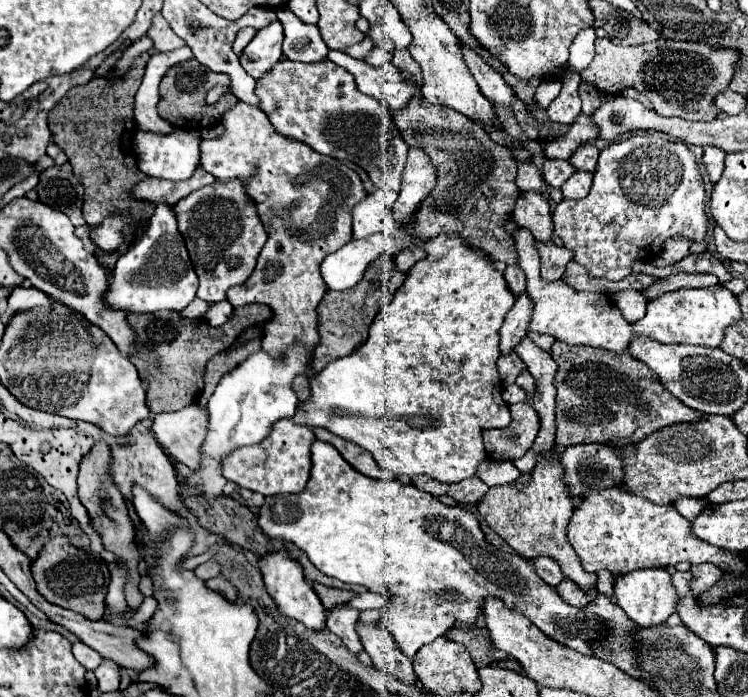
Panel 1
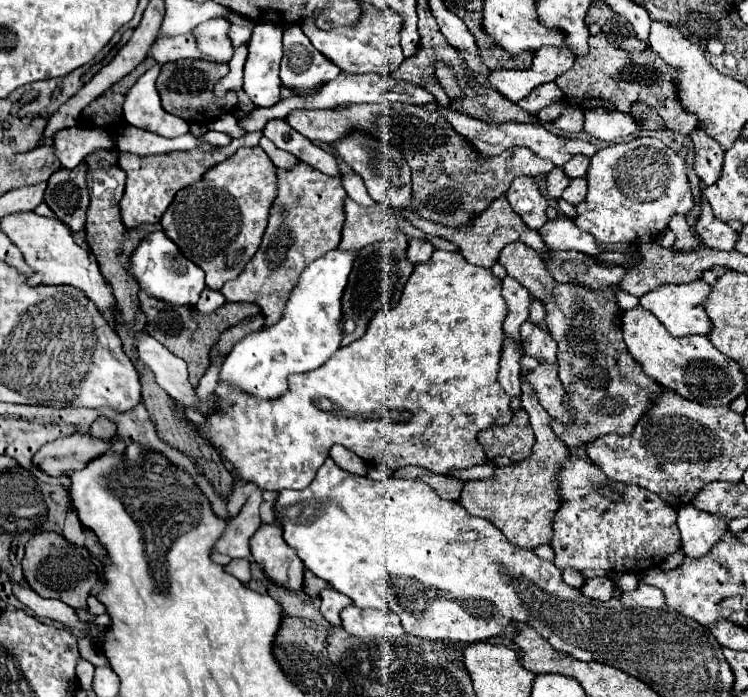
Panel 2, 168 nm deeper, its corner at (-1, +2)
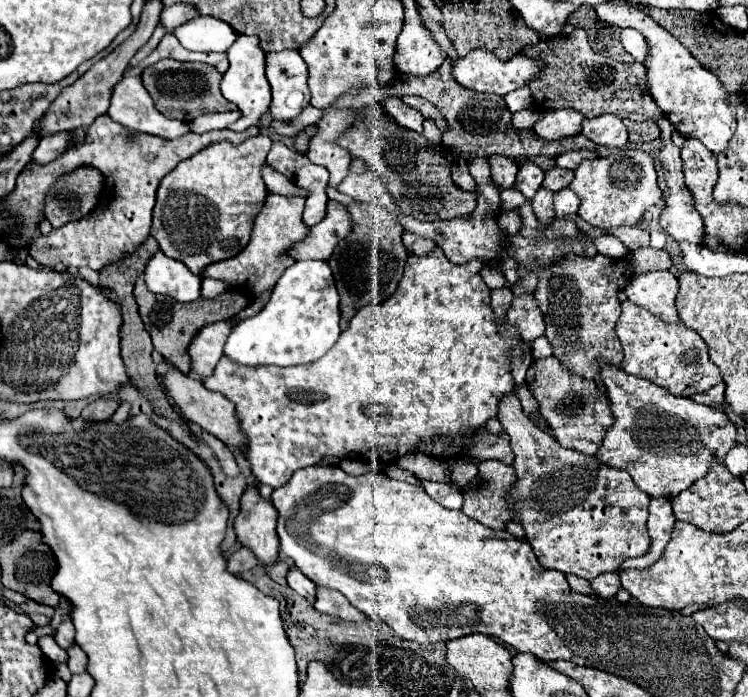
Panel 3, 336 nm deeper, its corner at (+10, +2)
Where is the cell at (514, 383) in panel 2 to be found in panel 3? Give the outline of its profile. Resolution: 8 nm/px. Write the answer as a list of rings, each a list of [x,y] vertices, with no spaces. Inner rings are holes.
[[[516,392],[502,396],[498,408],[504,408],[500,414],[500,422],[504,424],[504,432],[510,436],[510,446],[516,456],[514,470],[518,476],[518,484],[514,496],[518,498],[518,522],[522,524],[528,544],[532,546],[538,562],[544,568],[592,580],[598,574],[616,572],[626,558],[644,556],[650,550],[652,540],[646,528],[650,498],[634,484],[628,472],[610,468],[594,456],[562,448],[548,432],[542,432],[538,426],[532,424],[532,420],[524,414]]]

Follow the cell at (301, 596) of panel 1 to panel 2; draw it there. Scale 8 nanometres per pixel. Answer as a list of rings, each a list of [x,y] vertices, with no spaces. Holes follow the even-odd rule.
[[[275,520],[273,524],[261,524],[257,532],[251,536],[251,556],[265,570],[265,574],[277,584],[293,590],[301,598],[309,598],[303,592],[303,562],[297,552],[283,540],[281,524]]]

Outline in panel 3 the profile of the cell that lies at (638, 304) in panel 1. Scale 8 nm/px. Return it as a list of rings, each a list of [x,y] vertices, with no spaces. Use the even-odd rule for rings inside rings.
[[[626,300],[622,304],[622,314],[616,322],[616,334],[624,348],[624,360],[620,368],[626,374],[646,378],[656,386],[666,388],[674,396],[692,398],[694,394],[704,394],[712,386],[722,382],[718,368],[708,358],[708,348],[704,340],[696,336],[694,330],[686,328],[682,322],[666,324],[644,308]]]

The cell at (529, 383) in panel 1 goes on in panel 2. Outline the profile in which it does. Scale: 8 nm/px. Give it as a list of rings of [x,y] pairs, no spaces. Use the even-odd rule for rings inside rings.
[[[539,364],[533,372],[529,372],[527,380],[531,382],[531,386],[537,392],[539,404],[549,412],[551,418],[559,420],[561,424],[569,424],[573,422],[571,410],[563,404],[565,402],[565,388],[557,376],[557,364]]]

